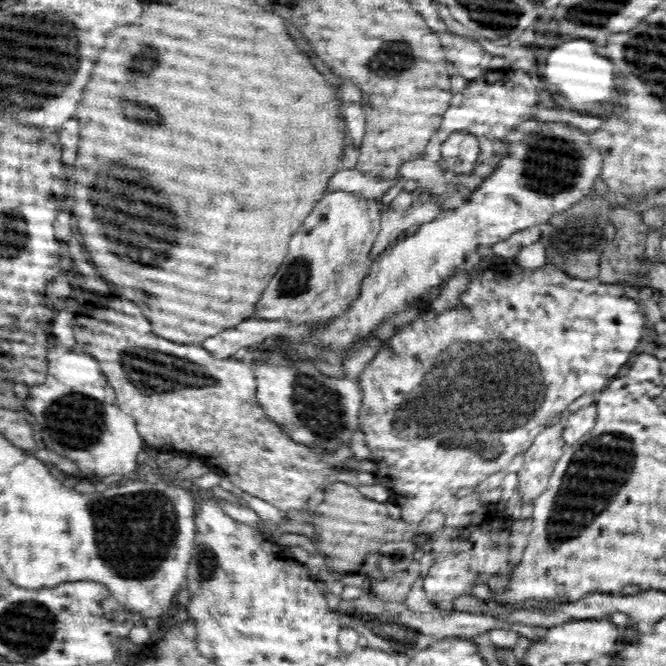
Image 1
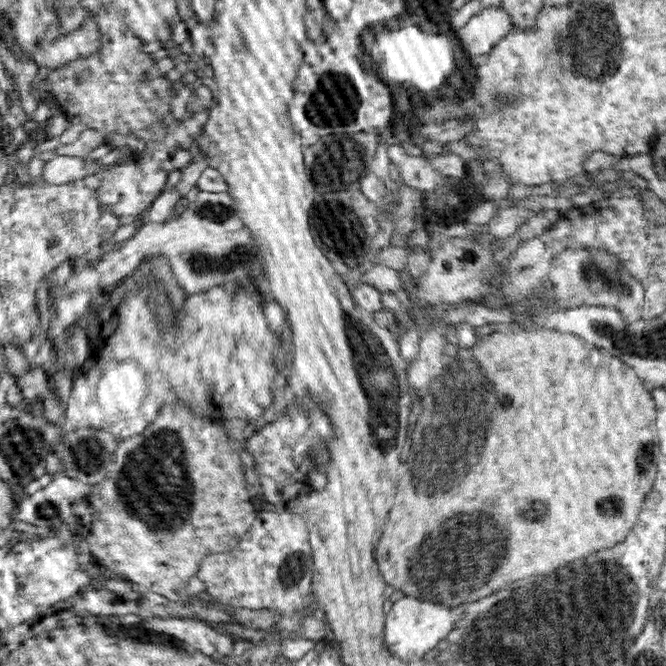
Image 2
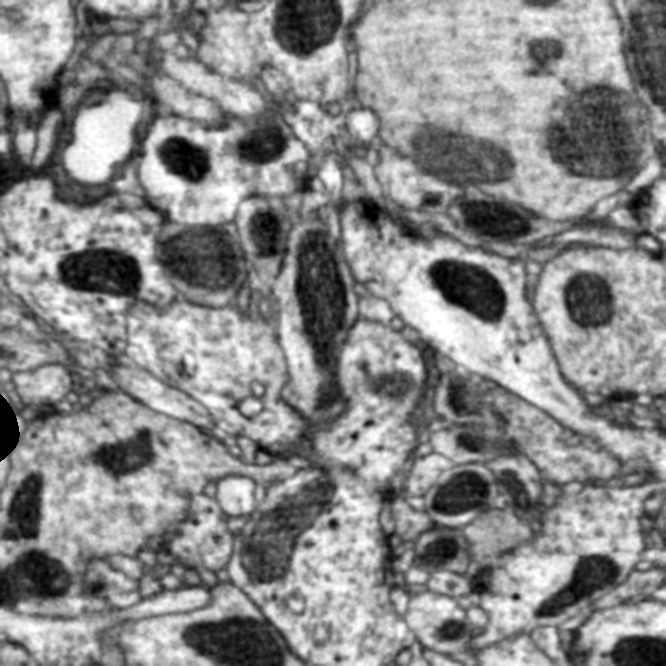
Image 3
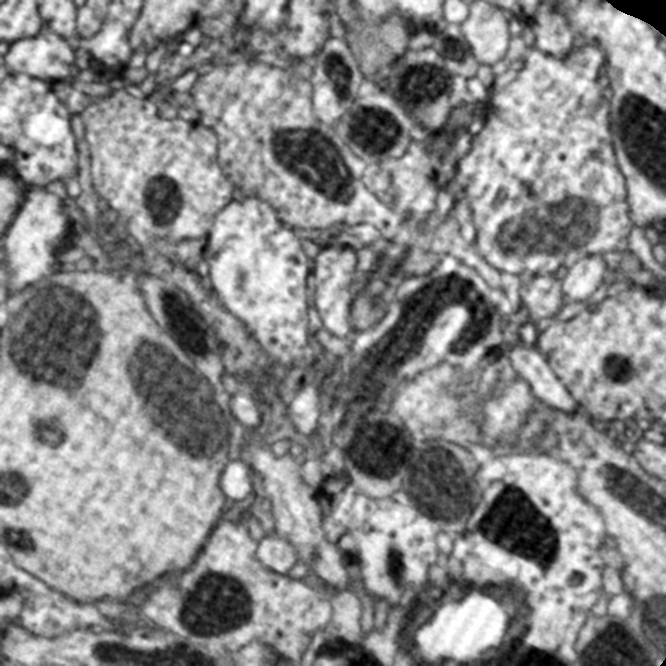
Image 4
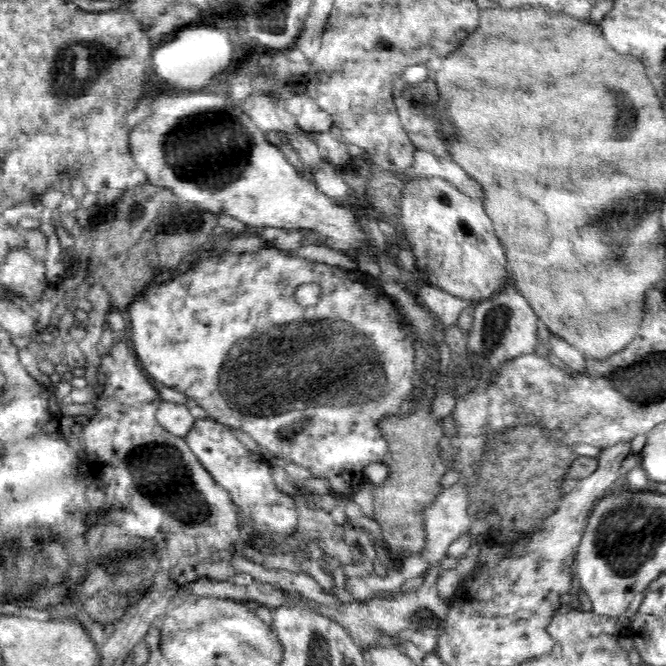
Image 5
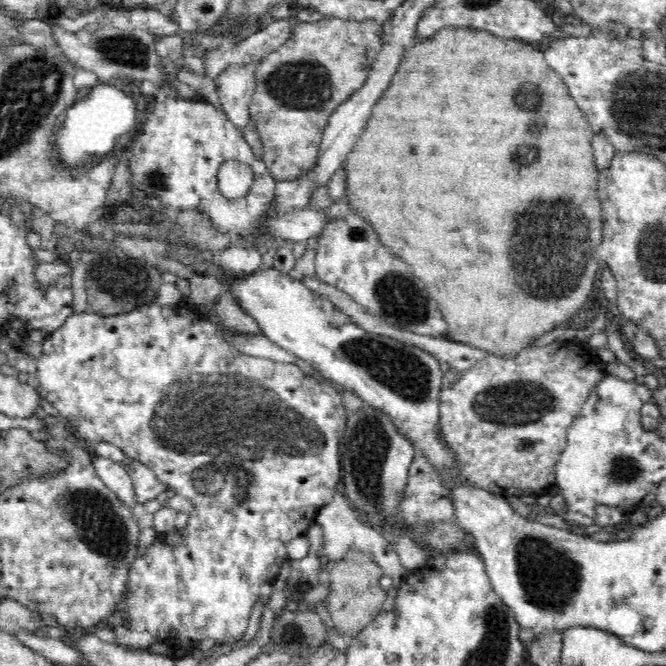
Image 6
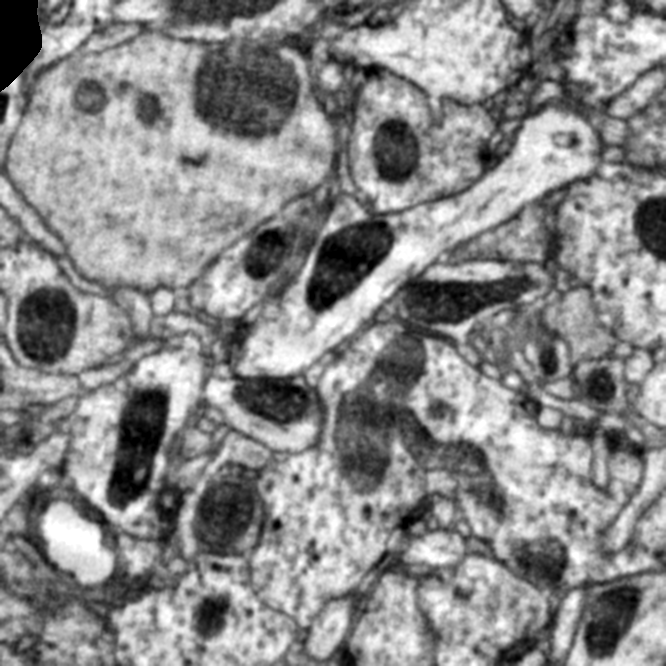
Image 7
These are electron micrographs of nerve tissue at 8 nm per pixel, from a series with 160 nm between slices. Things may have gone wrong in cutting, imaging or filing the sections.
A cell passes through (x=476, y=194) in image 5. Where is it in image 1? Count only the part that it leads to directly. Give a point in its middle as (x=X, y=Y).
(x=348, y=180)

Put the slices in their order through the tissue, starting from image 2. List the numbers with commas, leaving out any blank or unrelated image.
2, 4, 3, 7, 6, 1, 5

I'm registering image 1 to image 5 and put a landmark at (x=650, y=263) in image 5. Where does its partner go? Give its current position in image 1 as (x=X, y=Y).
(x=101, y=259)

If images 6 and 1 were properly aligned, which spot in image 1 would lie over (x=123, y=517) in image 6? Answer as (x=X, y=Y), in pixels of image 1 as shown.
(x=560, y=482)

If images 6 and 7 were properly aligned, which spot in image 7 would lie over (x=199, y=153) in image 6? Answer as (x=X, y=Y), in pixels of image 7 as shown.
(x=106, y=422)

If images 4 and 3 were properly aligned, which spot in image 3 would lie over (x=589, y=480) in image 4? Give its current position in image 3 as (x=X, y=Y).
(x=89, y=340)

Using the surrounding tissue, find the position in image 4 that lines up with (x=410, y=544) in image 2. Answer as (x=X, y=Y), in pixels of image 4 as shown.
(x=98, y=315)

